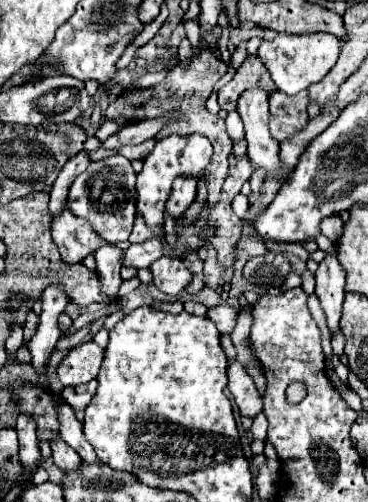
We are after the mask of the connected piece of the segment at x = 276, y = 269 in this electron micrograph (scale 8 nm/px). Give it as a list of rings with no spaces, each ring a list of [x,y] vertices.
[[[266,252],[262,256],[252,258],[244,266],[244,278],[258,288],[282,288],[286,276],[292,272],[290,260],[284,254]]]

